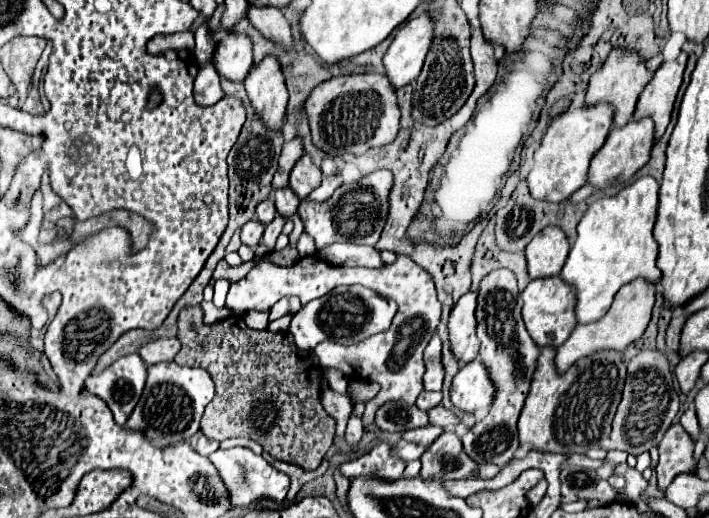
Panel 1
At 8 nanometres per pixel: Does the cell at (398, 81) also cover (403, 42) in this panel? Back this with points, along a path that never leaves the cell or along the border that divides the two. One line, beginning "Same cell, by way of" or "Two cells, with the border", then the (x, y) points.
Same cell, by way of (402, 62)

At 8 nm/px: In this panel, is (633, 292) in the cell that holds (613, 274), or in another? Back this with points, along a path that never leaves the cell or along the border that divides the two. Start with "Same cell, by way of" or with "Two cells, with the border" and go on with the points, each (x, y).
Two cells, with the border (579, 324), (599, 321), (610, 310), (617, 292), (624, 285), (635, 281), (638, 277), (643, 277), (651, 284), (658, 285)

